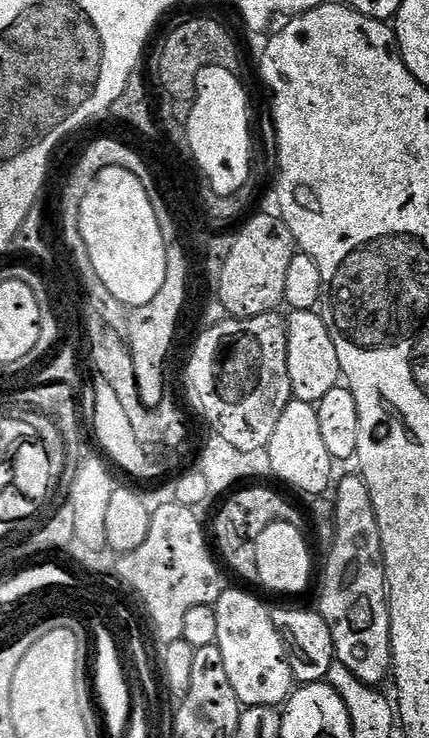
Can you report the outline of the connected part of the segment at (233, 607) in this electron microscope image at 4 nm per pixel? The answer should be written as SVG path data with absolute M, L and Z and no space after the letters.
M225 587L224 593L216 599L214 605L218 614L218 638L216 645L222 650L222 659L230 677L230 686L238 694L244 708L276 708L283 705L294 691L292 667L286 654L286 646L272 621L272 608L264 605L252 592L243 592L240 588Z

